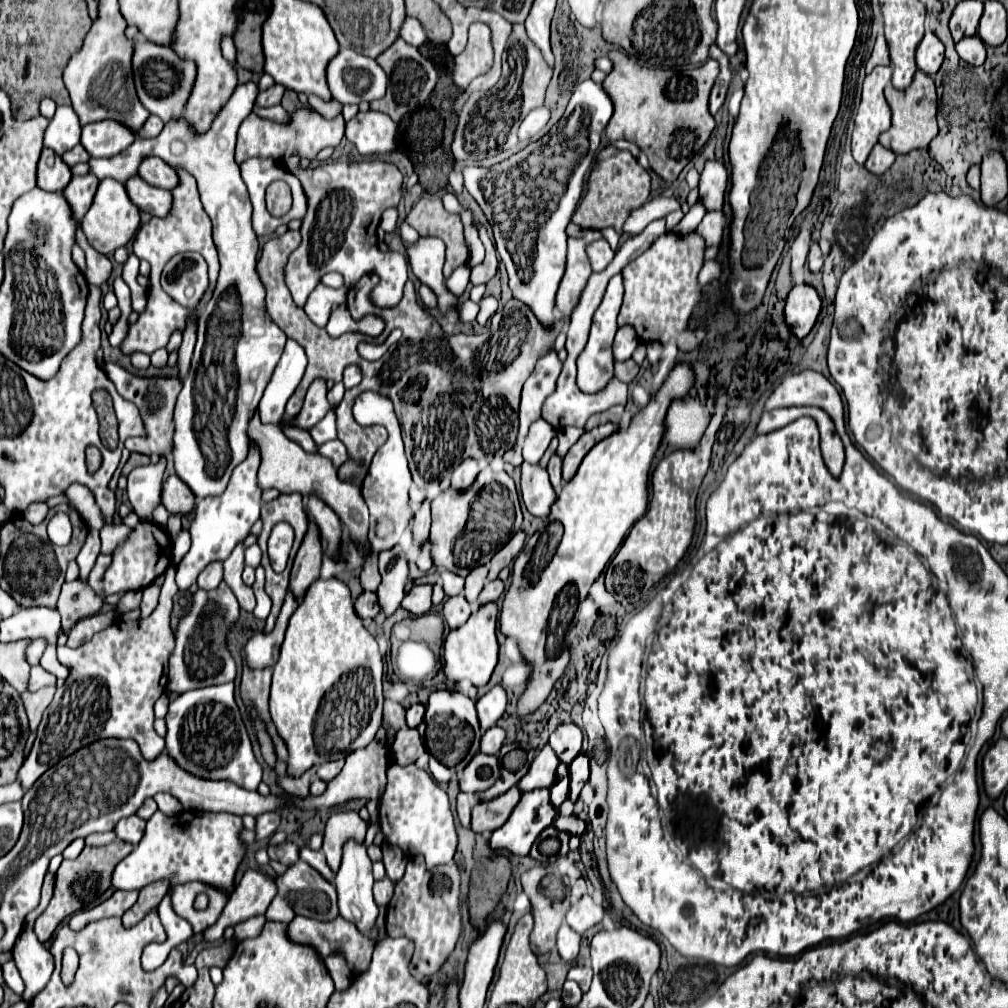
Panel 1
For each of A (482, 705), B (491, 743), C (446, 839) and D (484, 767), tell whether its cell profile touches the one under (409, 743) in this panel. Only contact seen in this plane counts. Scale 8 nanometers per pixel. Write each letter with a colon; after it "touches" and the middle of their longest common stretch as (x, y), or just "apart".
A: apart
B: apart
C: touches (401, 765)
D: apart

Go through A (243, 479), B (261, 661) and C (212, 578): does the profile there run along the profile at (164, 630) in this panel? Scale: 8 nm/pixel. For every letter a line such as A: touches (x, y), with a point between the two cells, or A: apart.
A: touches (175, 579)
B: apart
C: apart

